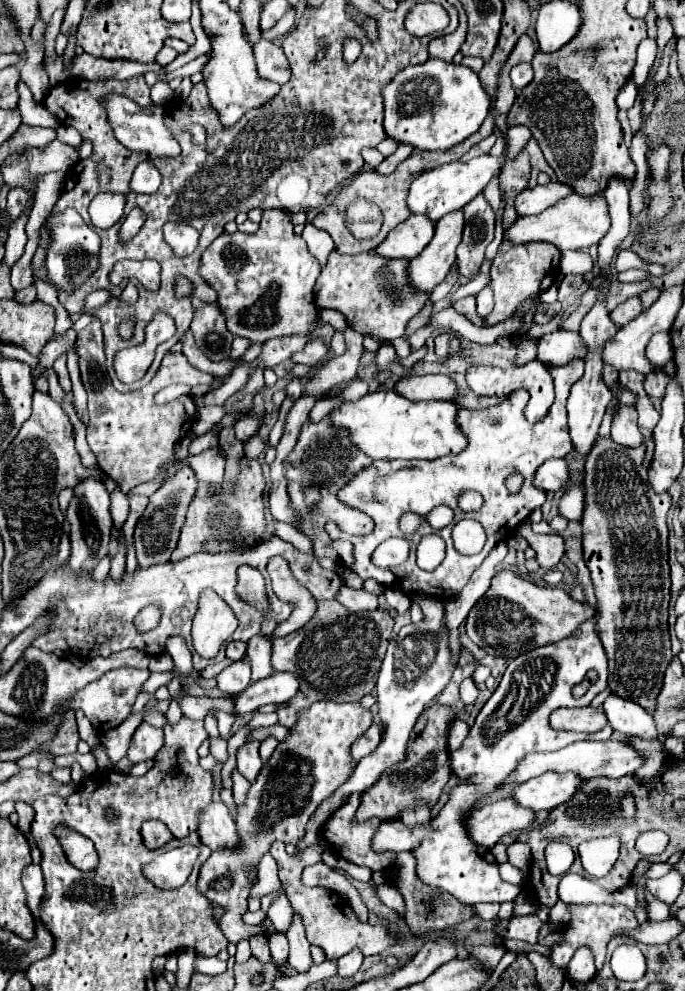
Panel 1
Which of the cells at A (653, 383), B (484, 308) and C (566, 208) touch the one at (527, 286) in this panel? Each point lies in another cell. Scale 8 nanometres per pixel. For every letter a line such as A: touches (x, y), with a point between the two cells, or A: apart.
A: apart
B: touches (493, 301)
C: touches (534, 240)

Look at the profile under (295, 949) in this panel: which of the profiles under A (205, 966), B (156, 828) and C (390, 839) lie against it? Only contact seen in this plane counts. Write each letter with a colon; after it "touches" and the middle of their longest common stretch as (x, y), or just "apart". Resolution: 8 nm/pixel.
A: apart
B: apart
C: apart

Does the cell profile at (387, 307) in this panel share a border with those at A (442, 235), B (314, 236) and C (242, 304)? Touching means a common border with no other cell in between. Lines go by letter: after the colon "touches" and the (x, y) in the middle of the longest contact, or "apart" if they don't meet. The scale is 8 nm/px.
A: touches (407, 271)
B: touches (327, 258)
C: touches (314, 286)

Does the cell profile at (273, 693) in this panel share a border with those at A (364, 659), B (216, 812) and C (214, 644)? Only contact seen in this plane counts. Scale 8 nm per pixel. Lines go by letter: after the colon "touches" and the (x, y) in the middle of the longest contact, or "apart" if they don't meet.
A: touches (296, 677)
B: apart
C: apart

